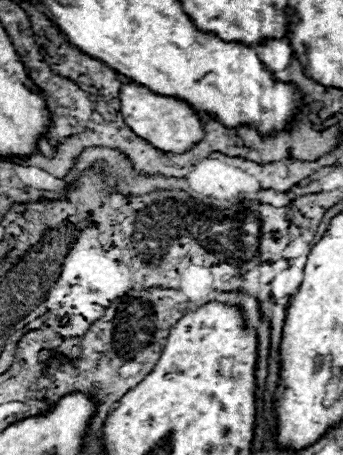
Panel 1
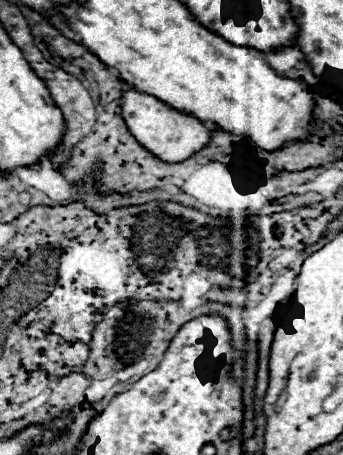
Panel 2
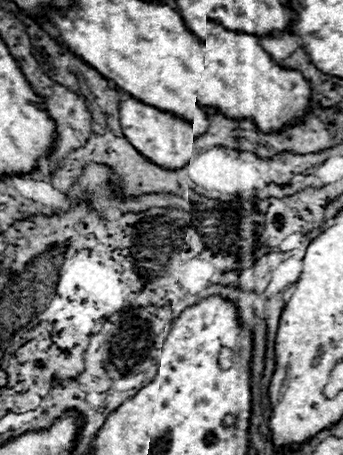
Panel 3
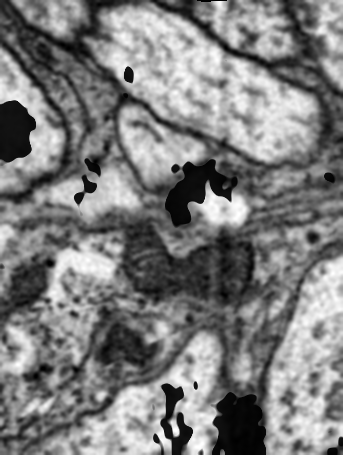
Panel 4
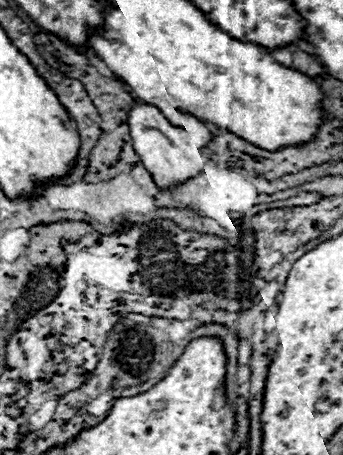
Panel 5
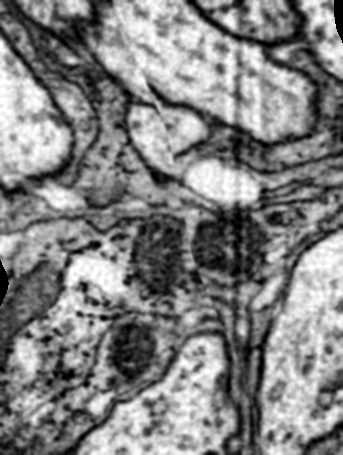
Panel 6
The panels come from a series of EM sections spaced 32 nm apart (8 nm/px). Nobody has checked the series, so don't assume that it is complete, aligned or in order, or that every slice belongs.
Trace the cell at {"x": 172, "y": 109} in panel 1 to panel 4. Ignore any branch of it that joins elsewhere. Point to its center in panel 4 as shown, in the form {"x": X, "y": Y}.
{"x": 159, "y": 156}

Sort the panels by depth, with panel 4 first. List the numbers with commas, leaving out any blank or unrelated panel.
4, 5, 6, 2, 3, 1

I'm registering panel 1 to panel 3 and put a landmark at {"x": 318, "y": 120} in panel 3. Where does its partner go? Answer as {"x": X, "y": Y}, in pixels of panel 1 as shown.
{"x": 316, "y": 132}

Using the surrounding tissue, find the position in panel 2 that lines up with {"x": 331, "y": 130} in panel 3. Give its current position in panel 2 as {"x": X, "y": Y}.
{"x": 329, "y": 142}

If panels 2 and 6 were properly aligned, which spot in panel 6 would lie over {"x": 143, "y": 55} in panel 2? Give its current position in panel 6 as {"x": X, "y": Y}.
{"x": 140, "y": 44}

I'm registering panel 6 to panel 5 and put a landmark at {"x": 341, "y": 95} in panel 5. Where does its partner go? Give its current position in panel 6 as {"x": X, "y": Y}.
{"x": 342, "y": 93}

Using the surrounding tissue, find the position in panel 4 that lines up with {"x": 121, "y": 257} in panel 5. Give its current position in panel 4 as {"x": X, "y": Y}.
{"x": 108, "y": 252}

